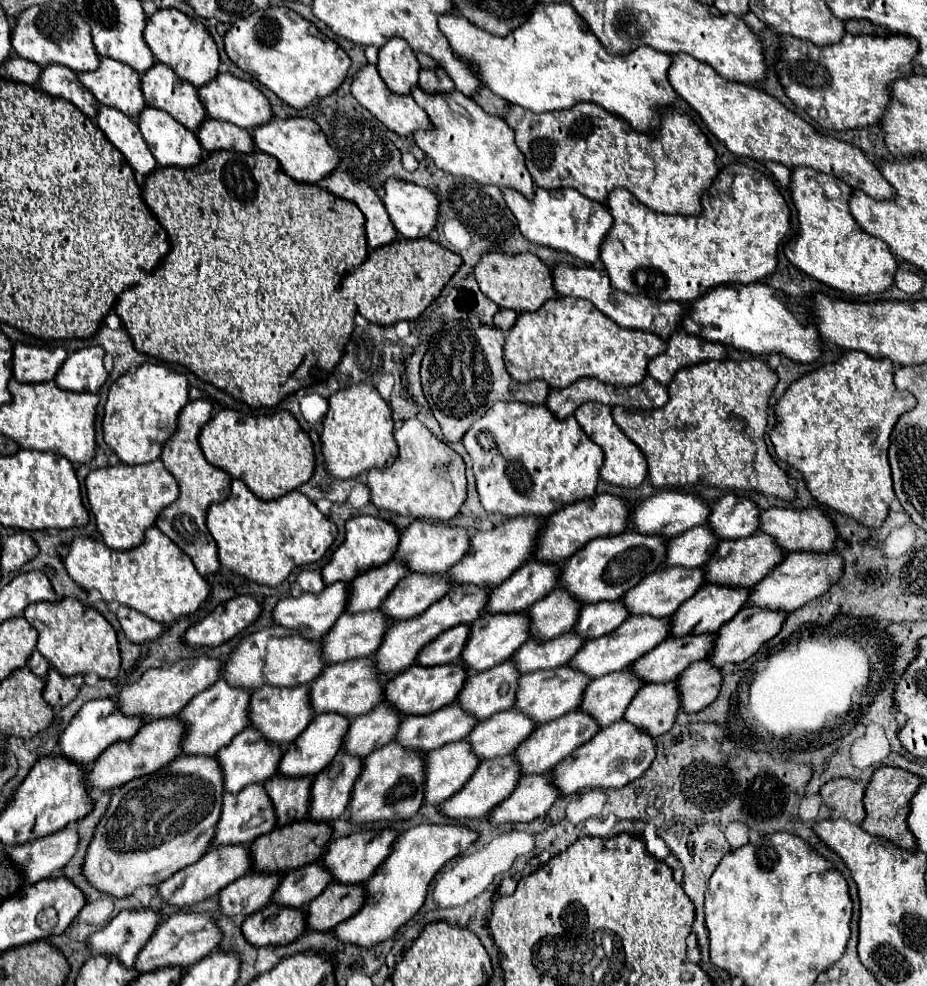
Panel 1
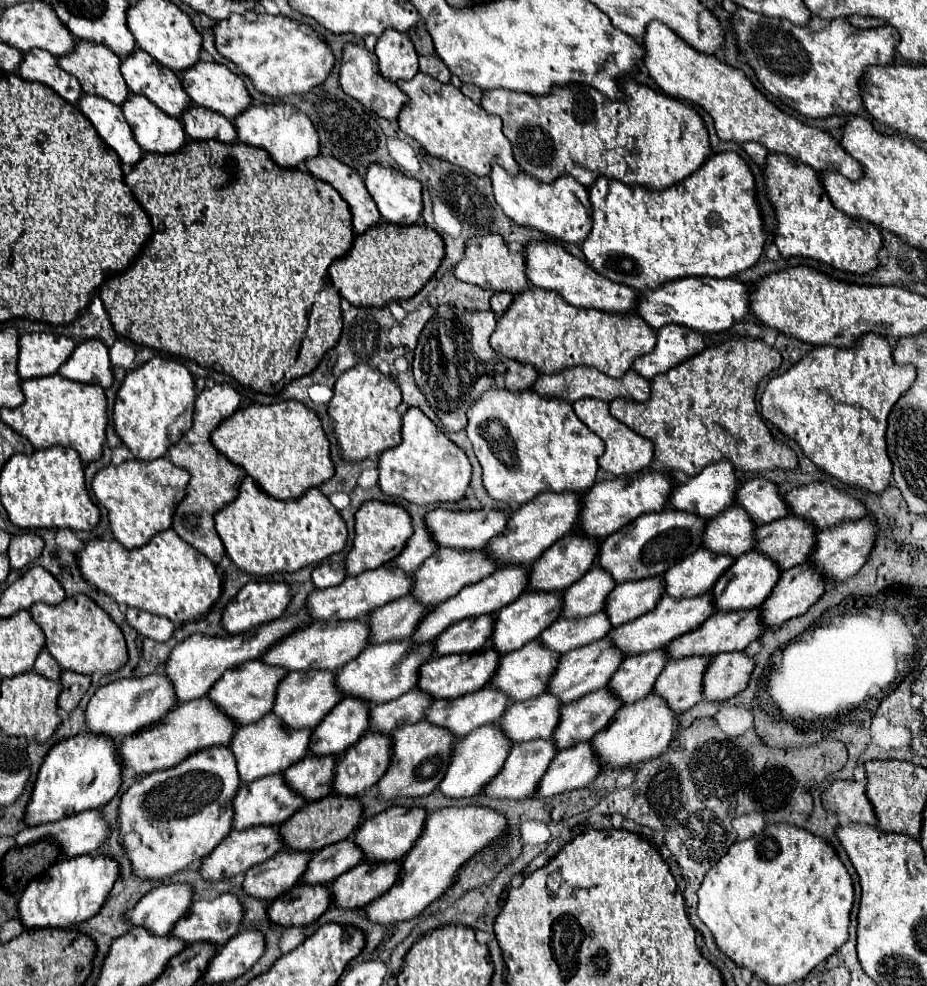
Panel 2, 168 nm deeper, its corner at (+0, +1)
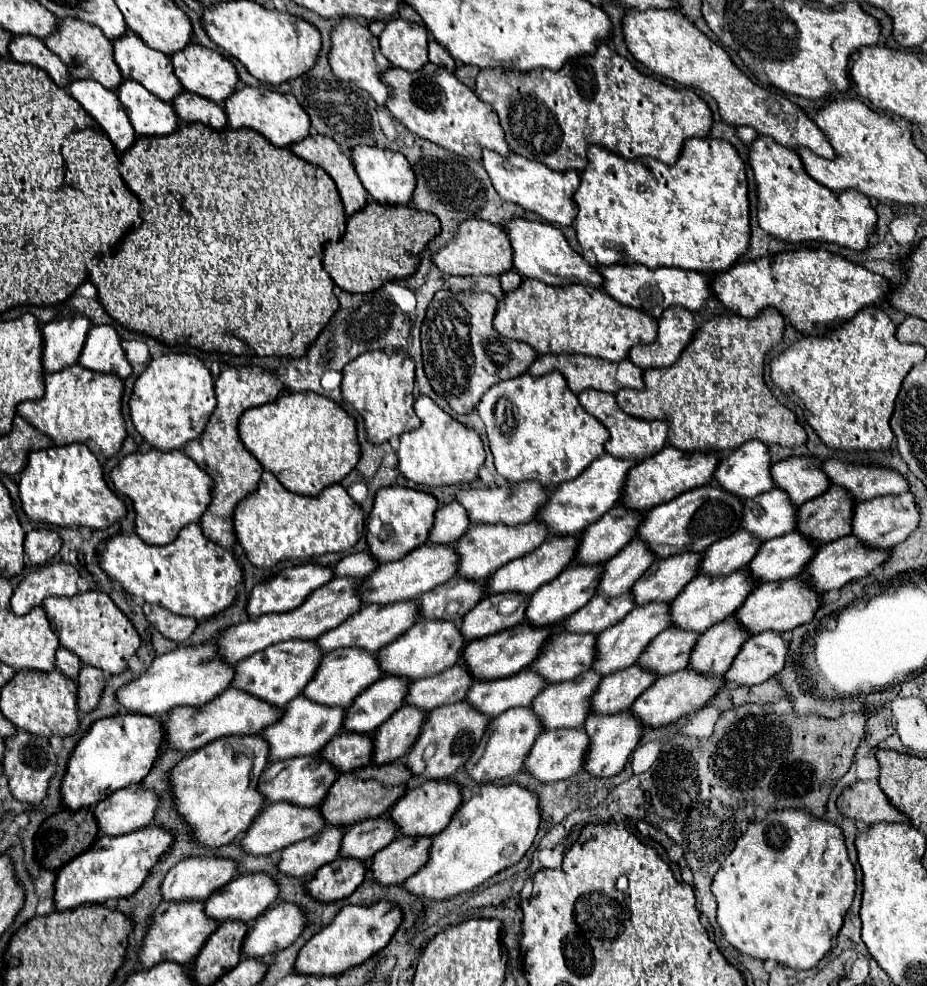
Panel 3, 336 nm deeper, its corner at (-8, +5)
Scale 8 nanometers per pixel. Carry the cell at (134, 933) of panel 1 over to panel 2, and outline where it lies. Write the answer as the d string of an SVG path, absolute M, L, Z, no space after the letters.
M160 884L124 914L130 926L144 926L152 934L166 936L178 918L190 908L192 890L186 884Z

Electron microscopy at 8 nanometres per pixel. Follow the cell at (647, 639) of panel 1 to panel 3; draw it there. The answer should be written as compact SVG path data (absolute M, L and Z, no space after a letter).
M748 568L734 570L728 576L698 574L690 584L686 584L686 588L672 602L672 612L670 612L672 614L672 622L678 628L696 630L696 632L702 634L710 626L714 626L716 622L722 622L730 614L734 614L744 604L744 598L748 598L748 594L752 590L756 590L756 588L758 586L752 586L752 578L748 578Z

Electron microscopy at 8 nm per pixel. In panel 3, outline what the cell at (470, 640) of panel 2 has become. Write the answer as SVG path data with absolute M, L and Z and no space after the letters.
M504 592L504 594L490 594L484 600L480 600L462 620L462 636L466 640L484 638L502 630L508 630L516 624L524 622L524 610L526 610L526 596L518 594L520 606L512 614L500 614L498 602L504 598L516 598L516 592Z

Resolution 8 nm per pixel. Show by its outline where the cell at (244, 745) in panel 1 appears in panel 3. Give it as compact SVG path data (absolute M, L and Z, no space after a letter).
M296 696L284 710L284 716L264 728L264 732L260 734L268 744L270 744L270 760L286 760L286 758L294 758L294 756L308 756L308 754L316 754L324 748L324 744L328 744L336 734L342 732L342 720L344 720L346 710L340 706L320 706L316 702L308 702L308 698Z

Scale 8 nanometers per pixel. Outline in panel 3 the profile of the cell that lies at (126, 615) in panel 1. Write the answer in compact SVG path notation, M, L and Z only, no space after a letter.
M144 604L144 616L148 622L168 640L174 642L184 642L190 638L190 634L196 630L198 622L194 618L170 614L166 608L156 606L156 604Z

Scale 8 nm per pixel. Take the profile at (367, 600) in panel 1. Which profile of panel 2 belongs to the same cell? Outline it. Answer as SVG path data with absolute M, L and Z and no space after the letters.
M420 526L420 528L414 530L410 540L406 542L406 548L402 550L402 554L396 556L396 560L392 560L388 566L398 568L398 570L402 570L406 574L414 574L416 568L424 562L424 558L432 556L434 548L436 546L432 544L428 532L424 530L424 526Z

